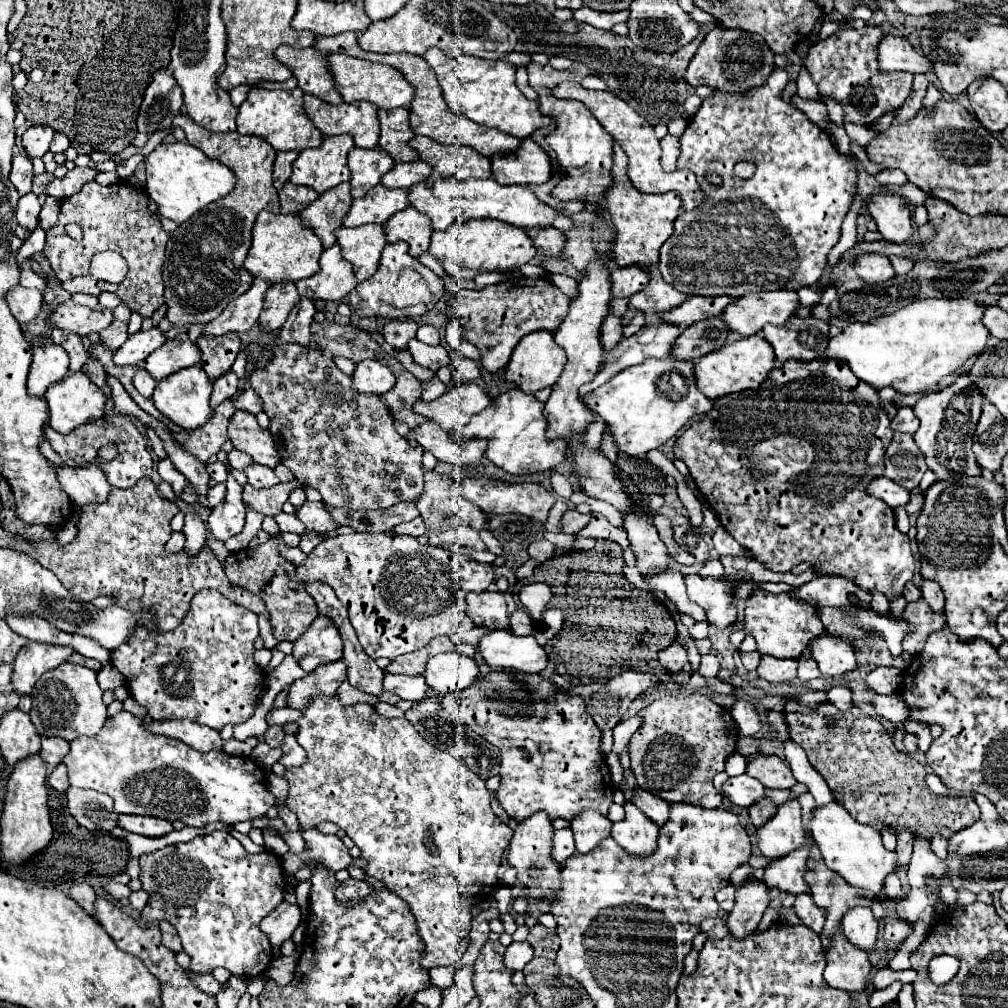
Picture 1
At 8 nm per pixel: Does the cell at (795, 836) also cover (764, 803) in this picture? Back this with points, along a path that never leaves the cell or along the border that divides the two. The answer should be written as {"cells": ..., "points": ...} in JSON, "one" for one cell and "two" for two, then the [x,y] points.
{"cells":"two","points":[[754,830],[765,824],[771,816],[775,815],[778,805]]}

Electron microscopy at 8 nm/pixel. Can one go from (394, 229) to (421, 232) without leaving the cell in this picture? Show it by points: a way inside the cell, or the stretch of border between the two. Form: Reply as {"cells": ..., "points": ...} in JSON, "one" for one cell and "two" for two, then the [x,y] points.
{"cells":"one","points":[[408,232]]}

